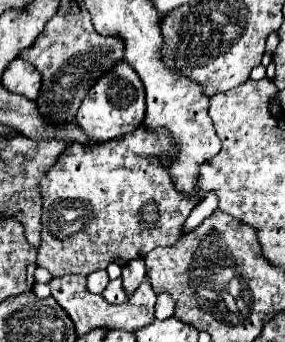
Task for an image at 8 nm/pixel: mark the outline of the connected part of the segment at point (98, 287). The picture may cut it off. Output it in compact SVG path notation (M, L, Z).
M98 270L98 272L94 272L94 274L88 276L88 290L94 292L94 294L102 294L108 282L110 282L108 272L106 270Z

